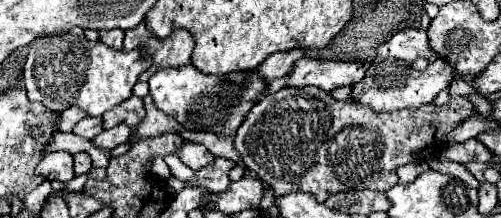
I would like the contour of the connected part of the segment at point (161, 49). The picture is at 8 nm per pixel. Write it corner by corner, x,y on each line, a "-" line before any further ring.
146,22
126,32
124,50
142,48
144,54
152,54
152,66
140,74
140,80
148,82
152,74
164,68
180,68
190,64
190,54
194,50
194,38
184,28
174,28
170,36
156,38
148,32

